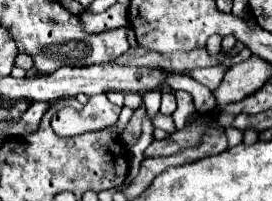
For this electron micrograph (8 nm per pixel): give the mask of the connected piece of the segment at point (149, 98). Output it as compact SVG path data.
M146 91L144 93L144 103L148 107L148 113L150 115L156 115L160 111L160 91Z

